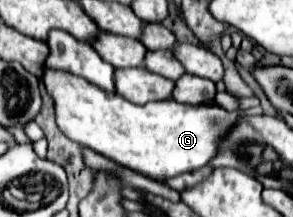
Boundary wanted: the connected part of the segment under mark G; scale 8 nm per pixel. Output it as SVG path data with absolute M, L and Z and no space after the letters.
M44 70L44 84L48 94L54 98L56 124L70 140L100 152L120 166L150 176L152 180L170 180L174 176L212 166L222 142L238 120L262 114L262 108L228 112L216 104L188 106L176 100L138 106L118 94L108 96L108 92L80 76L60 70Z

